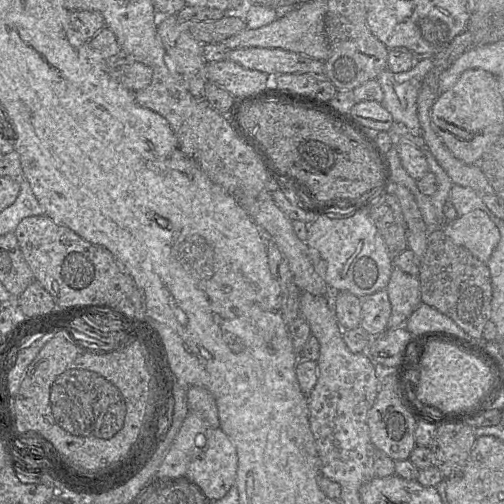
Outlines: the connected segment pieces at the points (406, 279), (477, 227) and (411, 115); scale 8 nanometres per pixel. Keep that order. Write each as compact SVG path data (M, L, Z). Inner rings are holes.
M393 267L385 290L391 304L391 315L386 329L404 326L406 320L422 303L418 277Z
M475 209L442 226L445 234L457 245L487 263L500 240L500 231L486 212Z
M433 58L415 61L412 68L406 72L393 73L385 69L375 78L383 91L381 105L392 115L394 122L403 123L411 134L421 135L421 126L417 114L417 98L425 75L433 66Z

